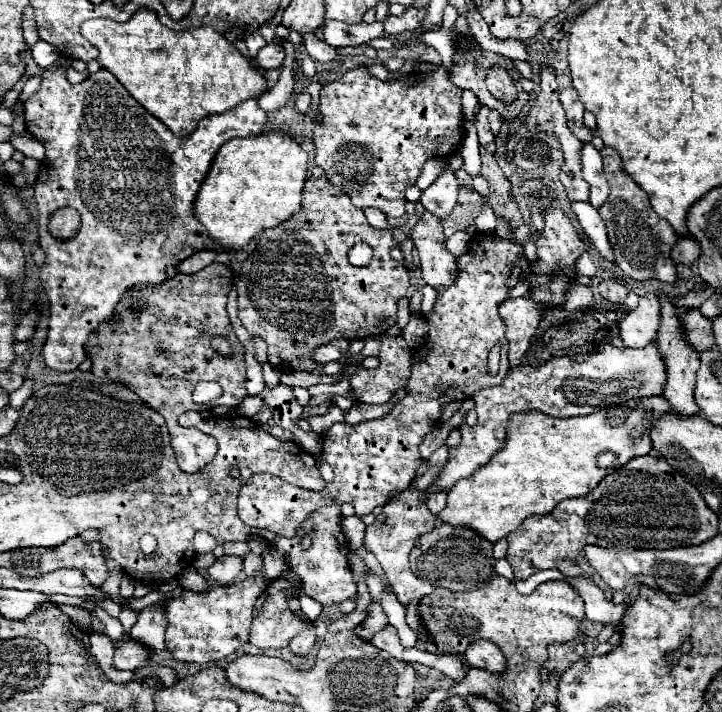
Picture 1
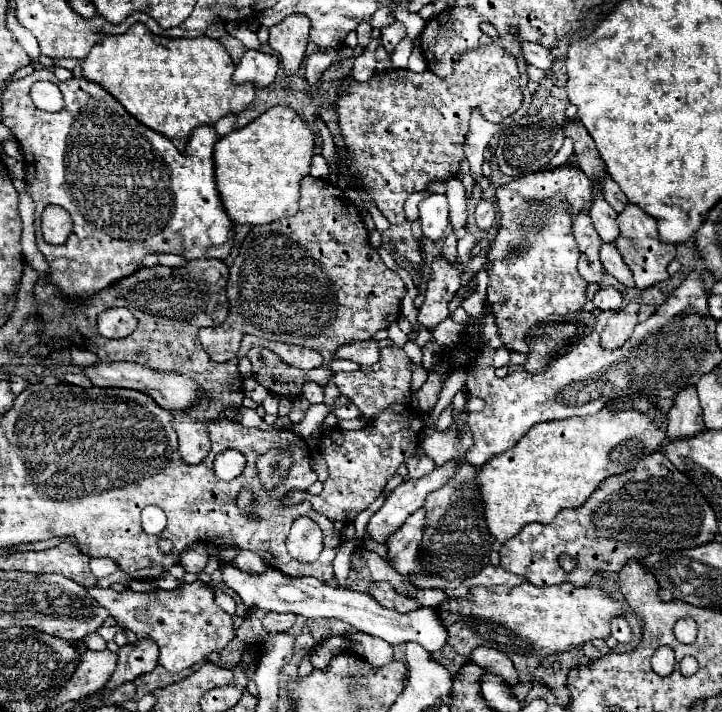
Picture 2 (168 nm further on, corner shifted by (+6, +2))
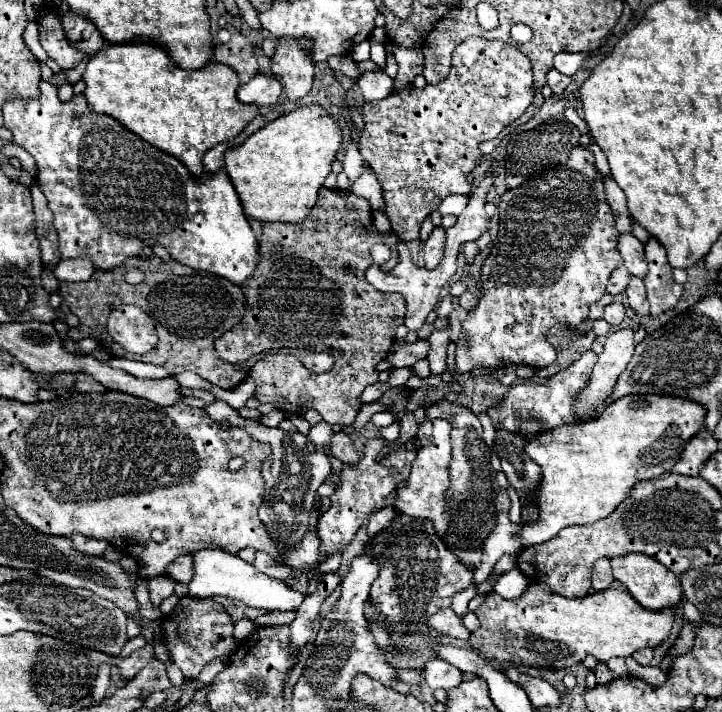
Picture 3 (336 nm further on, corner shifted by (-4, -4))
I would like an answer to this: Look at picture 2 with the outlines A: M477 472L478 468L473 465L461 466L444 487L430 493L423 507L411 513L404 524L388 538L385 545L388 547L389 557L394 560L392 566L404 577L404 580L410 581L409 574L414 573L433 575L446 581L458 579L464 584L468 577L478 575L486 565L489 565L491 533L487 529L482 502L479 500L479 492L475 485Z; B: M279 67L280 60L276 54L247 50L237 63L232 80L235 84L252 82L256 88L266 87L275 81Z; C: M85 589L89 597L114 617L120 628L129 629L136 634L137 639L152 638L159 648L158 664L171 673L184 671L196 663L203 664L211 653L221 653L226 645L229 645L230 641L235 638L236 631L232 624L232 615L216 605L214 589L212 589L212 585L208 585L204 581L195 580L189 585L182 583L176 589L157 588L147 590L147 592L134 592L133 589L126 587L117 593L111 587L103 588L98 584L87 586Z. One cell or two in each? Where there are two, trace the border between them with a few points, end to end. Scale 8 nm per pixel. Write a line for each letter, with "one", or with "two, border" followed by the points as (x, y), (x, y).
A: two, border (423, 505), (425, 509), (424, 526), (416, 558), (416, 563), (423, 573)
B: one
C: one

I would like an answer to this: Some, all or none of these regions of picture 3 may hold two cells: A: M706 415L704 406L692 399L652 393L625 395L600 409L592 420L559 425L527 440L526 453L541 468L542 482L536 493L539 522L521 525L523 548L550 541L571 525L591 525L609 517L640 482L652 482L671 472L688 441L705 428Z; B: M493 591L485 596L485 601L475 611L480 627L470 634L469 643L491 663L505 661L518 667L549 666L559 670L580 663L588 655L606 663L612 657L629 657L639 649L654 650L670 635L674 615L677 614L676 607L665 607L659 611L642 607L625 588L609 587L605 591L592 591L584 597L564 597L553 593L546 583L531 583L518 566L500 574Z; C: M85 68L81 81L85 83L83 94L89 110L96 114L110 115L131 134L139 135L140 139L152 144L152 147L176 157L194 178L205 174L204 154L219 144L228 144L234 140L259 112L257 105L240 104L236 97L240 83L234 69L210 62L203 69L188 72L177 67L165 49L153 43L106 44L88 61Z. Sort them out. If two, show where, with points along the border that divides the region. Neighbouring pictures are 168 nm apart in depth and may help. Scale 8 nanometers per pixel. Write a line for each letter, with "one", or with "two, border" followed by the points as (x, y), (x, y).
A: one
B: two, border (530, 582), (526, 589), (514, 598), (503, 598), (497, 593), (492, 592)
C: one

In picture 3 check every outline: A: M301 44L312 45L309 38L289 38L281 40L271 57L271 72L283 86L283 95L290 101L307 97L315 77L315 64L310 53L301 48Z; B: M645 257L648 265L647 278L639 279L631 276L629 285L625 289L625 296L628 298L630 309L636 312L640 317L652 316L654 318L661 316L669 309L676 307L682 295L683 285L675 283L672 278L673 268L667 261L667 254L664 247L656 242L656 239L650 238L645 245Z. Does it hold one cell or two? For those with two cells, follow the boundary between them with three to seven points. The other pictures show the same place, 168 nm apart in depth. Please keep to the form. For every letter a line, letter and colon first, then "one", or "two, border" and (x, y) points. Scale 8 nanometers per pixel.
A: one
B: two, border (643, 280), (646, 300), (651, 314)

